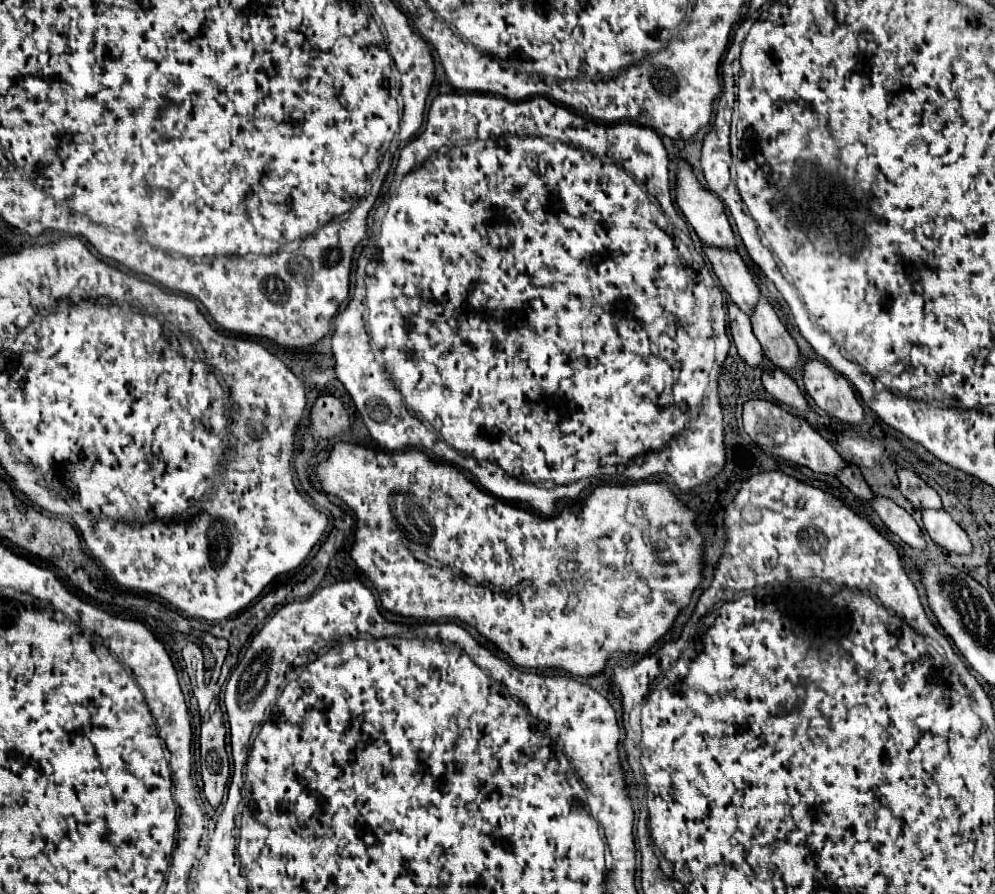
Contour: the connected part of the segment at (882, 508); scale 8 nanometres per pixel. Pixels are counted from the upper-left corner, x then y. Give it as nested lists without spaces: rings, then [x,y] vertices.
[[[874,497],[872,509],[880,515],[884,525],[894,535],[898,535],[912,549],[920,549],[926,553],[926,539],[924,539],[920,527],[916,525],[916,521],[910,517],[910,513],[906,513],[902,507],[898,507],[894,501],[890,501],[886,497]]]

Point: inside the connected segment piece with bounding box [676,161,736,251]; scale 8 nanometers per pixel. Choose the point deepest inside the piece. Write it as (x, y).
(704, 211)

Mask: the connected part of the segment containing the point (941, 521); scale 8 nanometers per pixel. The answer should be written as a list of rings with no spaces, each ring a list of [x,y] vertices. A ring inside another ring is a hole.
[[[922,511],[926,533],[936,545],[956,555],[970,555],[972,543],[964,529],[946,513],[946,511]]]

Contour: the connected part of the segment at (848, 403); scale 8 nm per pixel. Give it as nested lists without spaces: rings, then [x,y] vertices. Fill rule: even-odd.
[[[808,361],[804,367],[804,385],[806,393],[830,417],[848,425],[860,425],[864,421],[864,409],[858,403],[850,383],[828,365]]]

